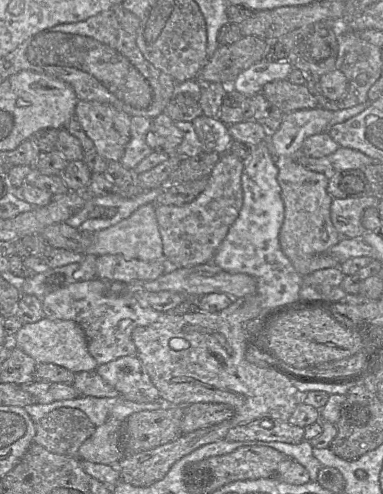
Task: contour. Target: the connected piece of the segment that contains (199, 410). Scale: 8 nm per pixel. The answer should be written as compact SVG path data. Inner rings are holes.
M202 402L184 407L181 434L219 424L234 415L232 406L223 403Z

